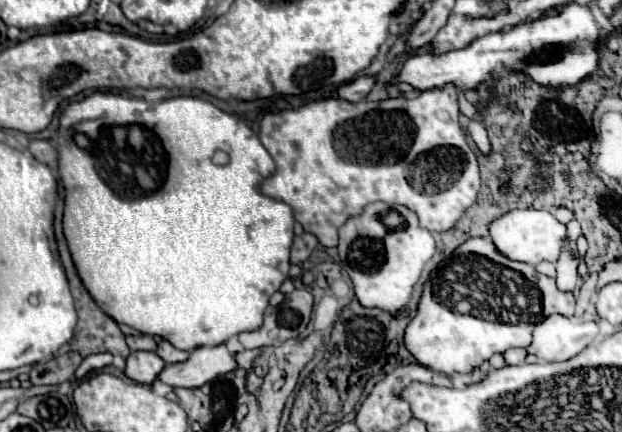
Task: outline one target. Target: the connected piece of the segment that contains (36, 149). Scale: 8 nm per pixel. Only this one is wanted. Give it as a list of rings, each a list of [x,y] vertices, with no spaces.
[[[31,139],[29,141],[29,151],[31,151],[31,155],[37,161],[41,161],[49,169],[57,171],[57,151],[55,151],[55,147],[49,141],[45,141],[45,139]]]

